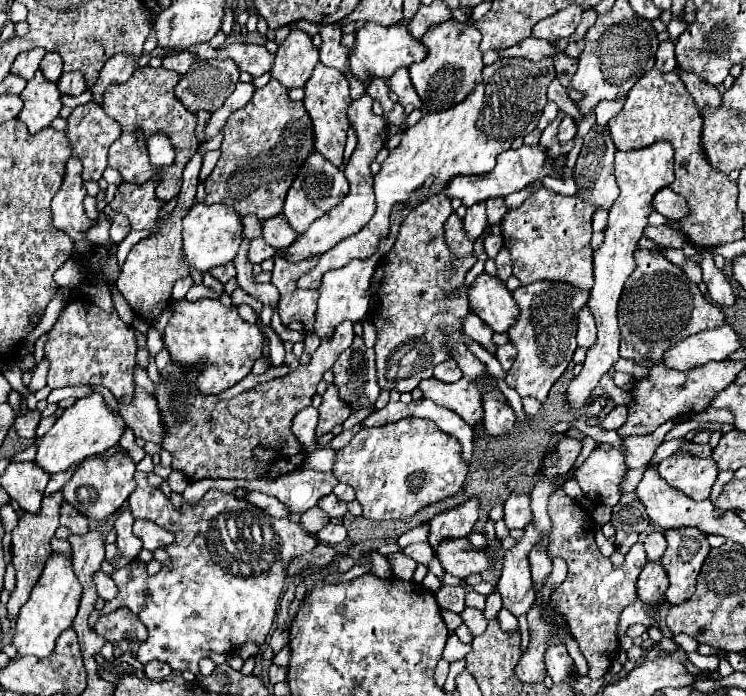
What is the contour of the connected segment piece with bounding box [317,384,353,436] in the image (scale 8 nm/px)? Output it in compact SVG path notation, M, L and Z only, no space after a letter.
M331 384L327 392L323 394L323 402L319 406L319 424L317 424L317 436L333 430L333 426L343 424L353 408L339 398L339 388Z

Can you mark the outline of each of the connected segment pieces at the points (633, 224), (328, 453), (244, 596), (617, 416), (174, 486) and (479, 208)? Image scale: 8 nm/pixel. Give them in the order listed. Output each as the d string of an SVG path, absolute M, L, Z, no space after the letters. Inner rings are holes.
M657 142L647 148L615 152L615 176L621 194L609 210L609 222L605 228L605 240L595 250L593 268L595 268L595 284L589 296L589 310L597 322L597 344L587 352L587 360L583 364L581 374L573 378L567 390L567 398L573 410L585 408L589 402L591 390L599 384L599 378L619 360L619 326L617 326L617 302L623 290L625 280L635 270L633 252L637 250L637 242L643 236L643 228L647 226L647 218L653 212L653 196L669 188L673 182L673 146L669 142Z
M317 448L317 450L309 452L309 456L307 456L307 460L305 460L305 468L313 468L313 470L331 470L333 458L335 458L335 450Z
M135 472L135 480L137 488L127 500L129 508L135 514L135 518L153 520L155 524L175 534L173 544L165 548L170 555L172 569L161 570L157 576L149 576L143 566L115 568L111 578L115 580L119 594L113 600L109 600L101 612L94 610L89 614L89 626L93 628L101 614L107 614L115 608L129 608L141 618L141 622L149 630L147 640L137 650L137 660L143 664L159 660L169 664L173 670L189 670L193 674L199 674L199 660L209 658L211 652L229 654L245 642L265 644L273 626L279 596L285 586L287 566L293 558L311 552L317 546L317 538L307 534L297 522L291 522L289 518L277 520L269 516L265 510L255 508L245 500L235 500L229 492L221 490L209 490L199 504L183 504L183 510L177 512L171 506L171 500L159 488L147 482L145 472ZM233 526L237 526L237 540L233 540ZM255 534L261 534L263 542L259 542Z
M615 406L603 420L601 420L601 428L603 430L617 430L623 422L627 420L627 408L625 406Z
M171 472L171 476L169 476L169 486L171 486L171 490L173 492L177 492L182 494L189 484L189 478L185 476L182 472Z
M477 202L473 206L467 208L467 216L465 216L465 232L471 238L479 238L487 226L487 210L485 210L485 202Z

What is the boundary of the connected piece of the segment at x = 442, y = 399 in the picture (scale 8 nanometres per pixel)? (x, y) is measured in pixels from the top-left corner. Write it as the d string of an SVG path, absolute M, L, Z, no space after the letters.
M429 378L429 380L423 380L419 384L419 388L423 390L425 398L433 400L437 406L453 410L467 424L475 426L475 424L483 422L481 392L473 382L461 378L455 384L443 384L443 382L435 380L435 378Z

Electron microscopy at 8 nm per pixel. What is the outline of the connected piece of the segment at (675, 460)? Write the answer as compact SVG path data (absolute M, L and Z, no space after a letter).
M681 450L662 460L658 472L671 488L695 500L709 498L719 474L712 458L699 458Z

